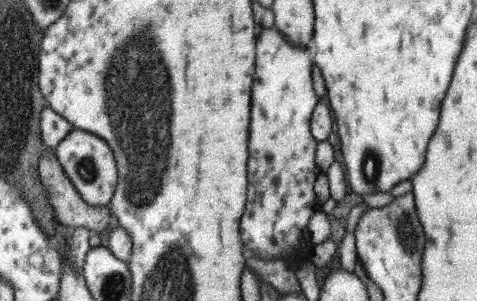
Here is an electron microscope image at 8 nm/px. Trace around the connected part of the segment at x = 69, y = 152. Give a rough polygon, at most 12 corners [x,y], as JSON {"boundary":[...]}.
{"boundary":[[73,129],[55,153],[89,204],[111,204],[114,150]]}

